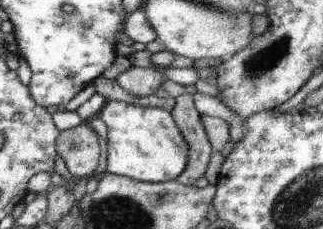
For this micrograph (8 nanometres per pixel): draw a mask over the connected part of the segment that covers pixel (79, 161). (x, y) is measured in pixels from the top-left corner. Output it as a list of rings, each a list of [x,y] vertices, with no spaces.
[[[86,123],[62,131],[57,147],[68,171],[77,180],[79,177],[90,177],[100,163],[100,137]]]

